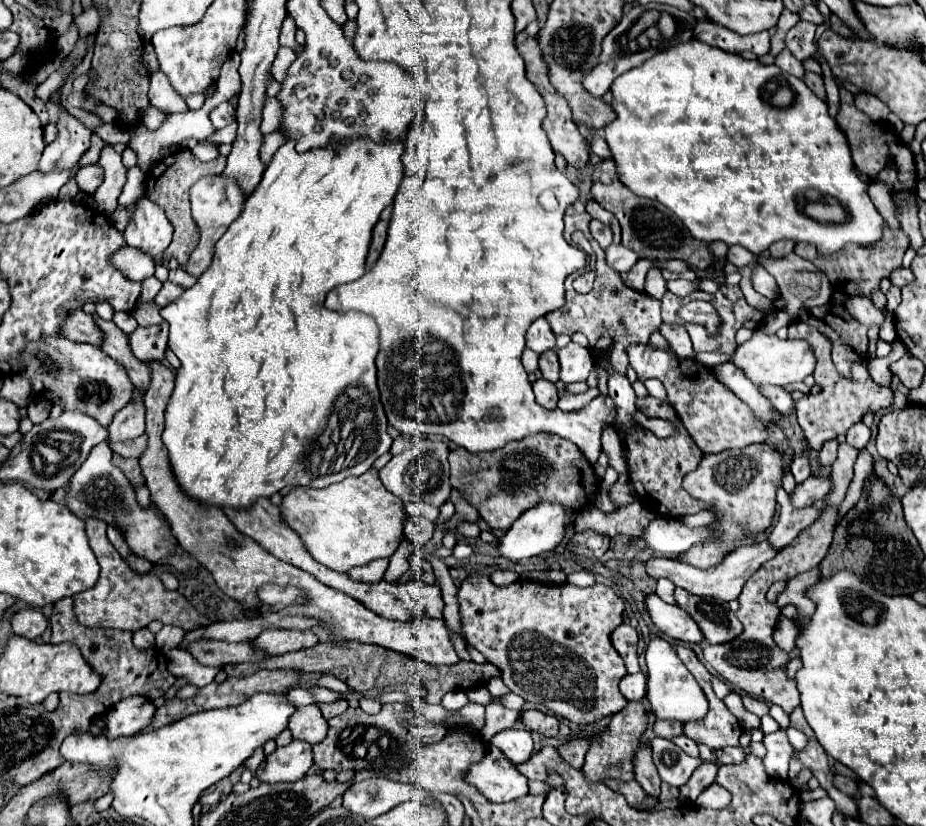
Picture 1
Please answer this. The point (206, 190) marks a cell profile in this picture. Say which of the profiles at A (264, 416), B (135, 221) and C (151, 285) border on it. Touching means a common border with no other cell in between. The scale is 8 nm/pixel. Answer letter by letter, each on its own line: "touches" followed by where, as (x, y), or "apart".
A: touches (221, 236)
B: apart
C: apart

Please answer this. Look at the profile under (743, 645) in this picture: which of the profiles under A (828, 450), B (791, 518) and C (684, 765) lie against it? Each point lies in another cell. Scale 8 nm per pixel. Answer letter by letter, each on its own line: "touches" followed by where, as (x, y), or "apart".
A: touches (836, 457)
B: touches (799, 532)
C: apart

